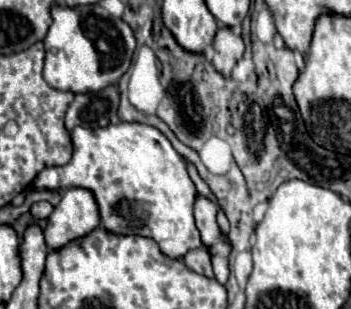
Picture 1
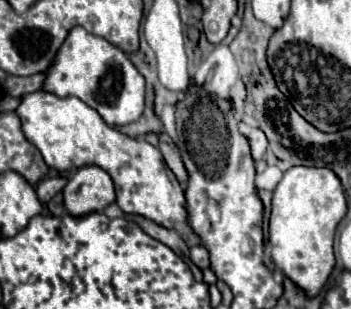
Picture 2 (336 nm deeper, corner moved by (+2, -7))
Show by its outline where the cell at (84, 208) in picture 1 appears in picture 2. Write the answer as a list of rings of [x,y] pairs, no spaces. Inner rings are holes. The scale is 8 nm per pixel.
[[[94,165],[78,169],[64,187],[64,207],[70,215],[104,211],[114,199],[116,195],[110,175]]]

